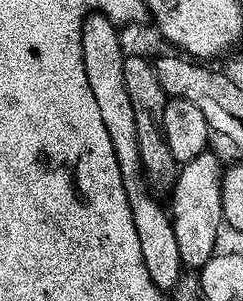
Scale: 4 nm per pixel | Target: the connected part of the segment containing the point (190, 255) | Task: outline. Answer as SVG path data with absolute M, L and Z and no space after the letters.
M205 149L192 161L177 168L172 182L168 214L175 233L176 246L183 268L201 269L216 253L218 226L223 226L221 213L221 187L224 163L210 149Z

